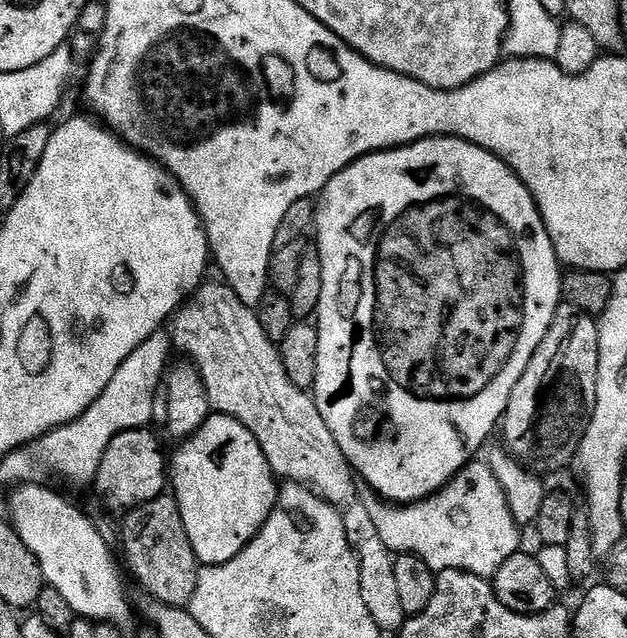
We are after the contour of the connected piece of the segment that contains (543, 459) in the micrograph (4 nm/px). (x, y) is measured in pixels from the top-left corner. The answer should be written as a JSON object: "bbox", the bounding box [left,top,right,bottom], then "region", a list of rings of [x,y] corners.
{"bbox":[502,306,599,471],"region":[[[561,306],[542,345],[538,345],[534,357],[530,357],[526,373],[518,377],[502,420],[504,446],[529,471],[560,471],[575,460],[578,445],[594,417],[599,360],[597,320],[573,306]]]}

